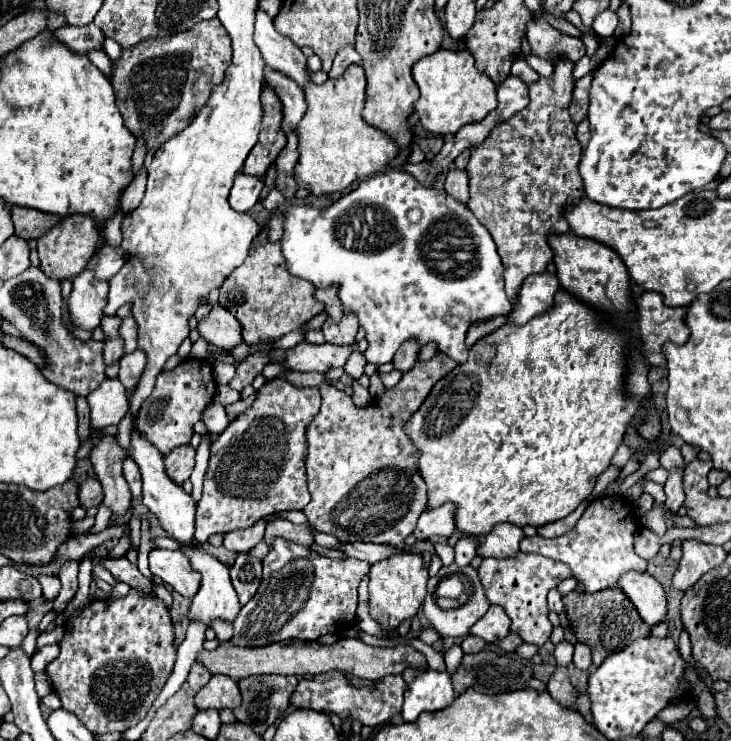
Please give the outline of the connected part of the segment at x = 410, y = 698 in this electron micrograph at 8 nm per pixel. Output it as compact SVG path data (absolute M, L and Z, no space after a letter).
M427 669L419 673L405 689L403 701L403 721L415 721L423 711L439 711L453 703L455 691L451 687L451 677L447 671Z

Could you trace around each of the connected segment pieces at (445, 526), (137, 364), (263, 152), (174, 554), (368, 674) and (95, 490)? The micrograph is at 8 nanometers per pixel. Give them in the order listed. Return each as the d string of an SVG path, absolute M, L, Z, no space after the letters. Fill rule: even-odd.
M443 503L441 507L435 507L435 509L425 509L417 521L417 527L415 527L415 537L419 541L423 539L429 539L433 535L437 537L451 537L455 533L457 527L453 527L453 503Z
M135 349L133 353L125 353L119 361L121 365L121 371L119 371L119 381L125 385L127 389L127 395L135 389L143 369L145 369L145 353Z
M263 87L261 93L261 103L263 103L263 123L261 123L261 133L257 145L251 149L243 173L245 175L255 175L263 177L267 167L275 161L279 151L285 147L287 137L281 131L281 121L283 121L283 105L277 93L273 93L273 87Z
M153 549L149 553L149 569L183 597L193 597L199 589L201 575L189 567L189 561L181 551Z
M339 639L333 645L319 645L317 641L289 641L289 643L271 643L269 647L237 647L231 641L219 645L215 651L201 651L197 661L201 661L213 675L223 673L231 679L239 681L249 675L263 675L263 673L281 673L281 675L317 675L327 673L333 669L353 673L359 679L377 681L385 675L403 673L407 667L425 669L427 659L423 653L409 645L397 645L391 649L371 647L359 639Z
M87 479L79 487L79 503L83 509L97 507L103 501L103 487L97 479Z

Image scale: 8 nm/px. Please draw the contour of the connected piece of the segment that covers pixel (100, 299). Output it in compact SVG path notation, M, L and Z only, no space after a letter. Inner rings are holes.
M83 271L73 279L73 289L67 299L67 311L73 327L93 331L99 327L103 307L107 303L107 281L97 281L91 271Z

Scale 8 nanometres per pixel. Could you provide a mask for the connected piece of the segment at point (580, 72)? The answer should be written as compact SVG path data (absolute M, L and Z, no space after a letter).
M583 57L583 59L579 59L579 61L575 63L575 71L573 71L573 75L575 75L575 79L581 79L583 75L591 73L593 69L595 69L595 61L593 61L591 57Z

